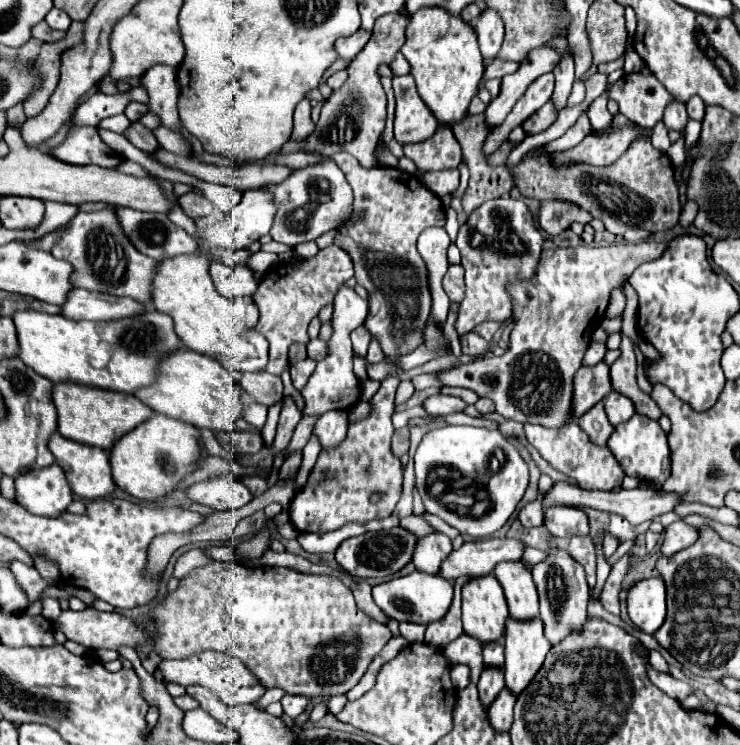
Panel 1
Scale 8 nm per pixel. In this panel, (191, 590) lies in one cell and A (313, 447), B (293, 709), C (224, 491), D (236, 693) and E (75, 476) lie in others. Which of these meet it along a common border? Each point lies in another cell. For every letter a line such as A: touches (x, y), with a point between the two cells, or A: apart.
A: apart
B: touches (300, 695)
C: apart
D: touches (225, 653)
E: apart

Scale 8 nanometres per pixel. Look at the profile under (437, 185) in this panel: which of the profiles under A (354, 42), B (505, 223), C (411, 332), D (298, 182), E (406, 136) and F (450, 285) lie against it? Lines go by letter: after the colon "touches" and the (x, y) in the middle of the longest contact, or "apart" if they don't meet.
A: apart
B: apart
C: touches (429, 189)
D: apart
E: apart
F: apart

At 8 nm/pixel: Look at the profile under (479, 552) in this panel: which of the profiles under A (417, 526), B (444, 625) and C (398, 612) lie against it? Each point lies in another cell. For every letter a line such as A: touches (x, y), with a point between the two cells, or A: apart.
A: apart
B: touches (460, 577)
C: touches (445, 578)

